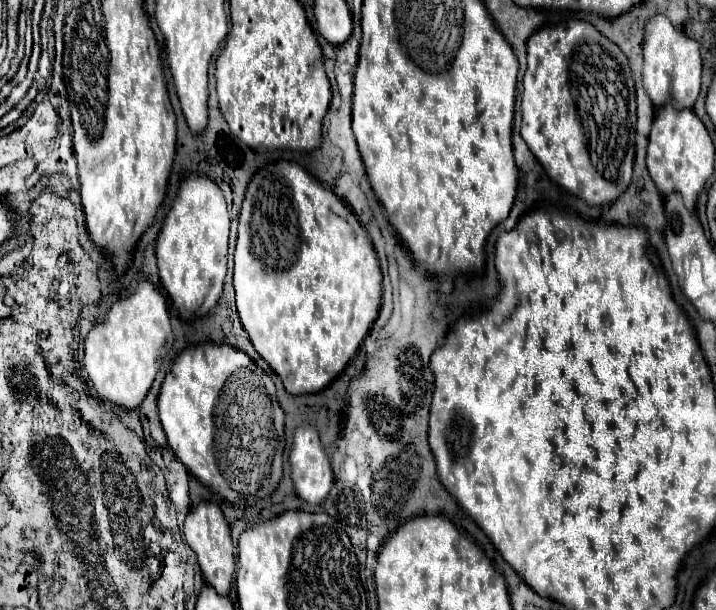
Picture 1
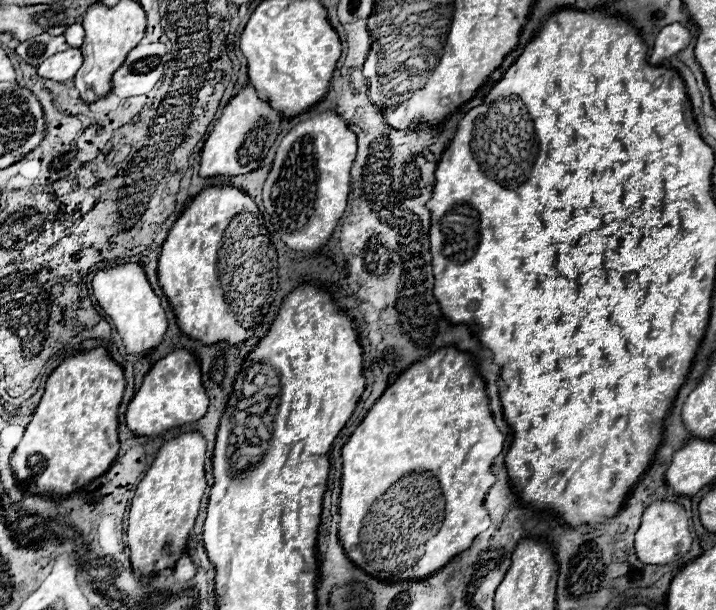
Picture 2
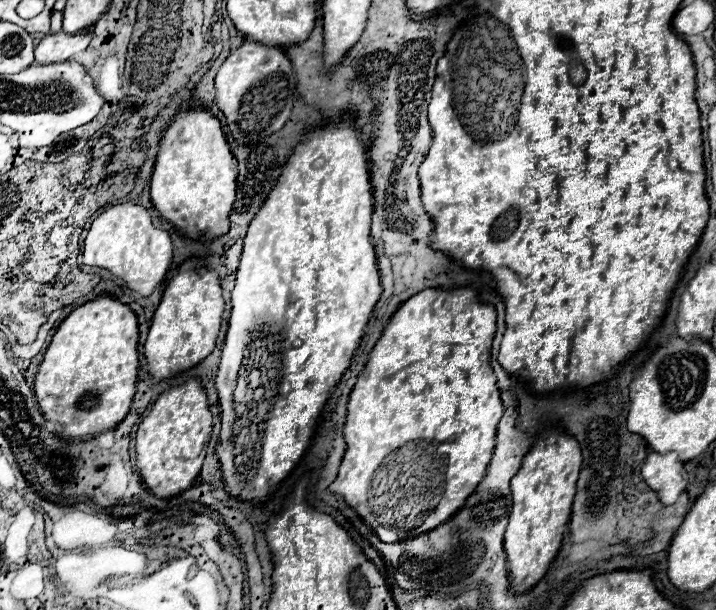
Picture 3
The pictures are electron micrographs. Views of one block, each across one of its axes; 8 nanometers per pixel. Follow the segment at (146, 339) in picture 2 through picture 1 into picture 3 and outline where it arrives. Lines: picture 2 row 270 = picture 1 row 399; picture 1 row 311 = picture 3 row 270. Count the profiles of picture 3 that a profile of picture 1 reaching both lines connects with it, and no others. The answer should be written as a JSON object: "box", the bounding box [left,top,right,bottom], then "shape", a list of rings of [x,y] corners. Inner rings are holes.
{"box":[82,202,172,296],"shape":[[[124,202],[106,208],[90,226],[84,240],[82,262],[88,266],[100,266],[122,278],[126,286],[140,296],[150,296],[152,290],[164,280],[172,262],[170,232],[152,224],[148,210],[134,202]]]}

